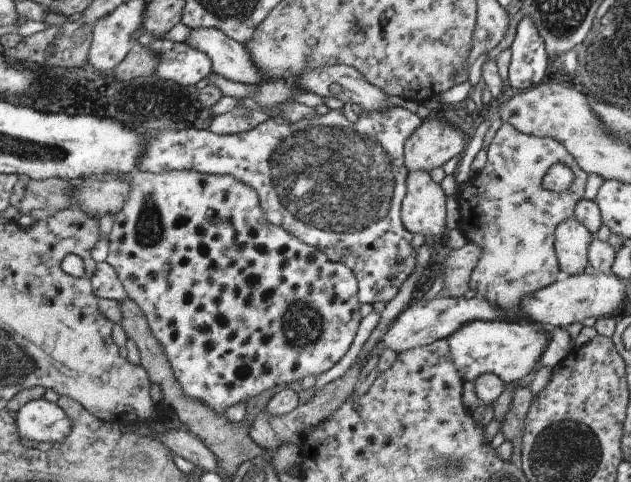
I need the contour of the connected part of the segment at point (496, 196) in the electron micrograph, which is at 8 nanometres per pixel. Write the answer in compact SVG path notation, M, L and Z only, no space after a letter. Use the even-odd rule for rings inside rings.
M503 124L497 136L489 144L489 162L485 170L481 174L473 174L469 184L463 184L459 188L457 204L459 204L465 238L485 248L481 264L473 272L471 290L477 290L477 298L487 298L493 304L497 304L501 310L505 310L505 316L501 318L501 322L539 324L525 316L519 316L519 304L521 300L525 300L525 296L533 296L533 292L539 292L541 288L549 288L549 284L557 284L561 278L565 278L557 268L557 258L553 250L555 228L565 218L575 216L573 206L583 196L583 188L587 188L585 180L587 180L585 170L577 166L577 160L569 156L569 150L565 150L565 146L561 146L553 138L527 136L527 134L521 134L517 128L513 128L511 124ZM553 164L563 164L573 174L573 180L565 192L545 192L541 188L541 180Z

